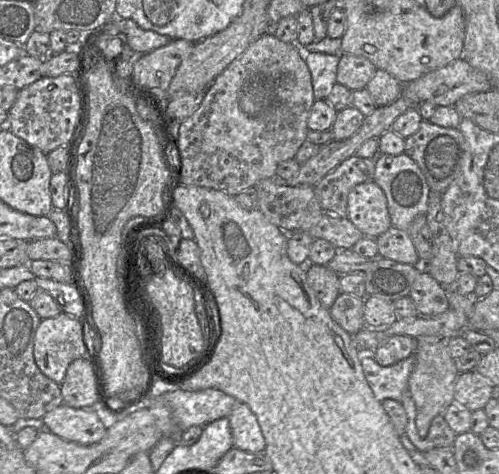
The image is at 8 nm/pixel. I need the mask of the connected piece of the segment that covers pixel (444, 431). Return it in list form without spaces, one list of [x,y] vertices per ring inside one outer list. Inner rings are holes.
[[[406,394],[401,401],[407,415],[405,434],[419,453],[433,448],[453,447],[456,433],[449,427],[443,414],[437,415],[431,421],[428,433],[421,437],[416,427],[417,409],[414,400]]]

